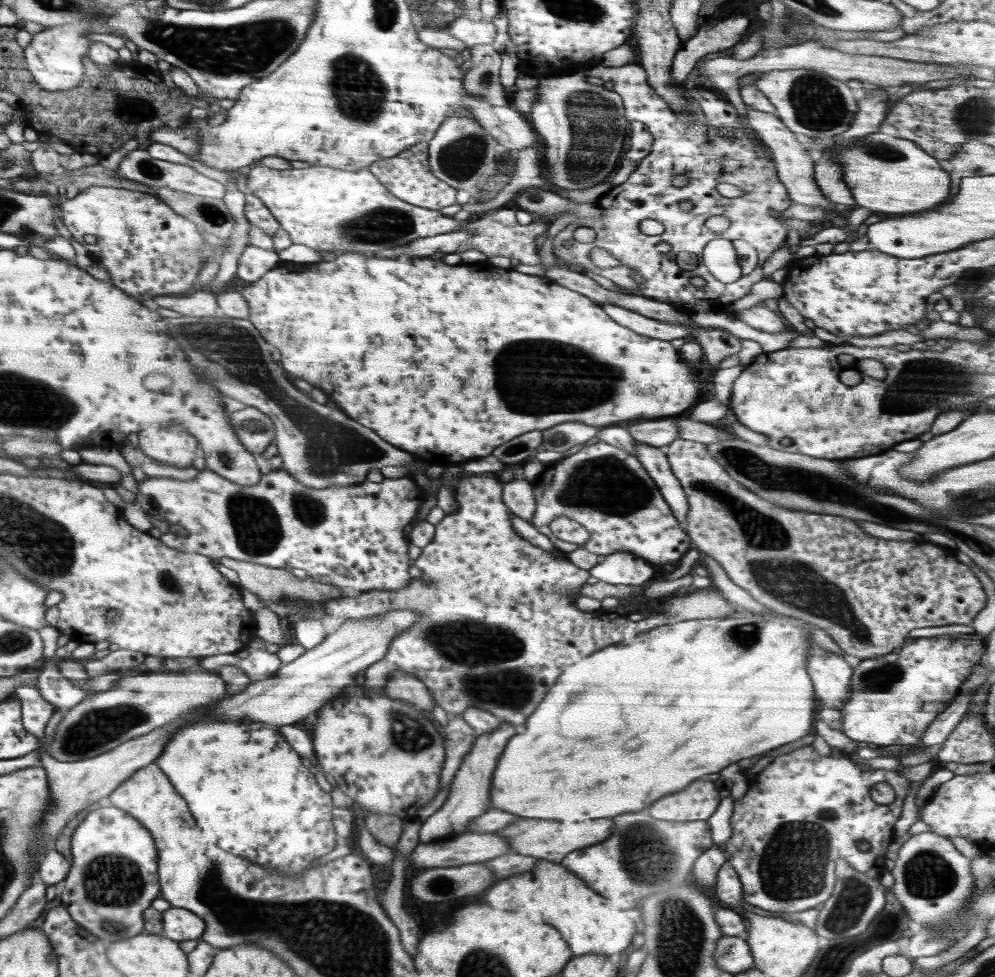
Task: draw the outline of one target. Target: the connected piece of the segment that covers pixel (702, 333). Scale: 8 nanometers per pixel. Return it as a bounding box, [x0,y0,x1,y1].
[692,327,740,367]

